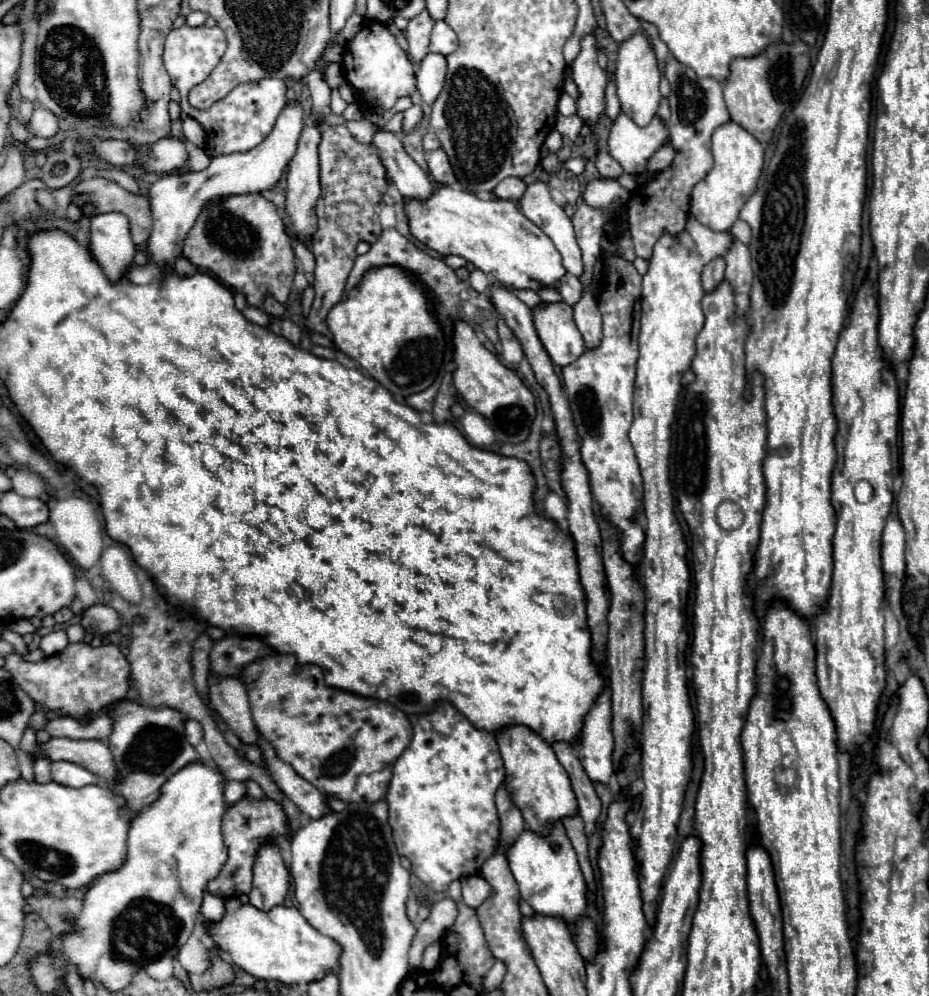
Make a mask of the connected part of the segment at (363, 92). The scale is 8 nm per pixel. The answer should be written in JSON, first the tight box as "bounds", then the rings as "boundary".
{"bounds":[344,22,416,110],"boundary":[[[374,22],[366,24],[350,42],[344,54],[344,72],[346,80],[356,88],[358,102],[362,108],[380,108],[390,110],[400,96],[410,96],[416,88],[414,82],[414,66],[406,58],[404,50],[390,34],[386,24]]]}

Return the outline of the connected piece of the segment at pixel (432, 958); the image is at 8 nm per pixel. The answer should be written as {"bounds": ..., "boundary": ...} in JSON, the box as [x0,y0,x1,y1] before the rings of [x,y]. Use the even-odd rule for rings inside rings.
{"bounds":[422,942,440,970],"boundary":[[[432,942],[426,950],[424,950],[424,958],[422,958],[422,968],[424,970],[434,970],[440,962],[440,942]]]}

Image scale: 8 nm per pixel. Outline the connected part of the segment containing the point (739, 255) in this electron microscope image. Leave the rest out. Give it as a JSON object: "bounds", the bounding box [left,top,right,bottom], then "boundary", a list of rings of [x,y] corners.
{"bounds":[724,240,752,318],"boundary":[[[736,240],[728,254],[724,256],[726,260],[726,280],[732,286],[736,298],[736,314],[746,318],[748,308],[750,308],[750,282],[752,282],[752,266],[750,266],[750,250],[746,244]]]}

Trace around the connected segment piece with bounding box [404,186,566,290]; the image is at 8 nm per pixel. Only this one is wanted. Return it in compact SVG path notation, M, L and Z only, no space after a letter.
M440 188L428 202L404 200L412 234L442 256L462 256L478 270L494 276L506 288L538 290L542 286L558 288L558 278L566 274L562 256L552 240L532 224L510 200L480 200L478 196L458 190Z

